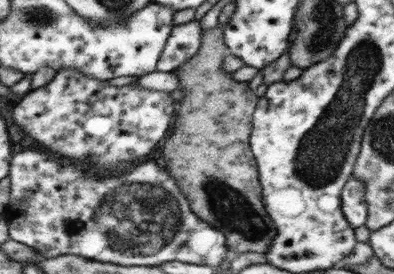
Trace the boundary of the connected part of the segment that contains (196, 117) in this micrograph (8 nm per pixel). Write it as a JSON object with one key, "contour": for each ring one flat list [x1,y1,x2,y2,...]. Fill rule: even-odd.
{"contour":[[219,25,211,30,202,30,201,48,197,54,173,71,173,75,178,76,178,90,183,91,185,96,178,102,179,112,172,123,172,135,165,140,161,162,189,201,191,210,212,227,223,231,226,246,238,253,259,252,265,255,277,230,261,199,258,167,250,145,253,113,258,104,258,97,249,88,247,81,235,81,231,73,221,69,224,59,229,55,222,26]]}

